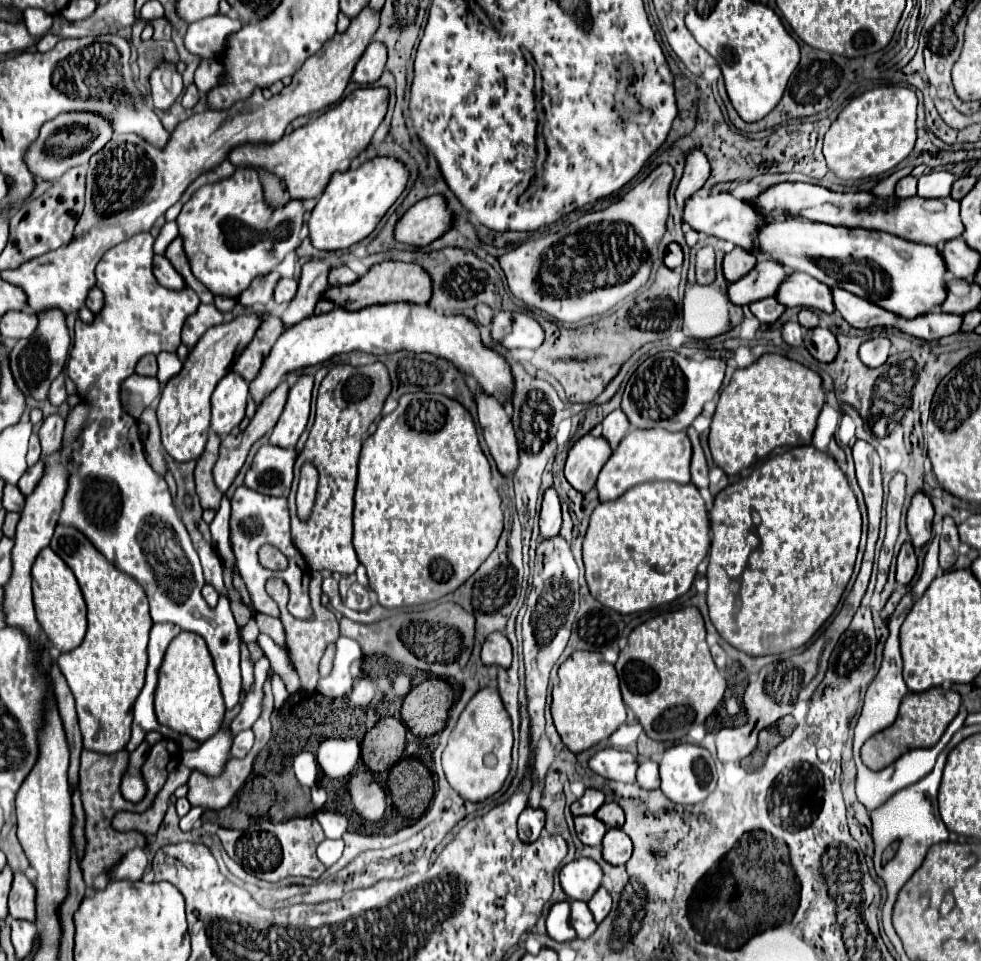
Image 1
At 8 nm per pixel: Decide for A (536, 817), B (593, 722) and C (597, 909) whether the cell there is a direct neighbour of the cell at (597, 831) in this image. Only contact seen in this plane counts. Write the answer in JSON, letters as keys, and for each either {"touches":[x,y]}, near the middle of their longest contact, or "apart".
{"A":"apart","B":"apart","C":"apart"}

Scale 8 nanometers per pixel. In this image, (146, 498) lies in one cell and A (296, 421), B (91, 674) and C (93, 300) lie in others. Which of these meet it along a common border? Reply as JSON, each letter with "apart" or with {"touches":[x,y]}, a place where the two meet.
{"A":"apart","B":{"touches":[113,565]},"C":{"touches":[104,299]}}

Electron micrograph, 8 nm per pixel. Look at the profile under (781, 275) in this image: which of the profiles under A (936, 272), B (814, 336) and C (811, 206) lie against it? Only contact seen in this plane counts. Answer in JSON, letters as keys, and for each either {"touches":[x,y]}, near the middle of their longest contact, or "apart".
{"A":{"touches":[776,261]},"B":"apart","C":"apart"}

